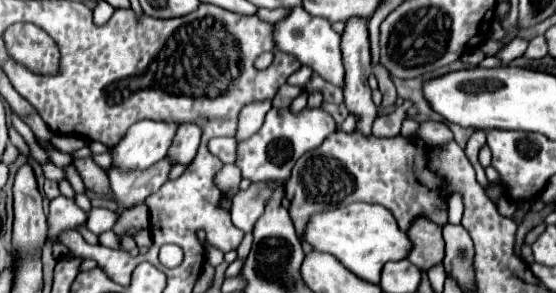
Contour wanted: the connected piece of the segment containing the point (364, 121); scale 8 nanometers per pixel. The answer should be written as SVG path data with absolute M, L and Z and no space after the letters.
M348 18L346 28L342 32L340 40L340 50L342 50L342 60L346 68L346 84L344 84L344 102L348 110L356 116L360 116L358 130L364 134L370 134L370 126L374 118L378 116L378 108L374 106L370 98L370 86L368 86L368 76L372 72L372 62L370 62L370 42L368 42L368 22L366 18Z

